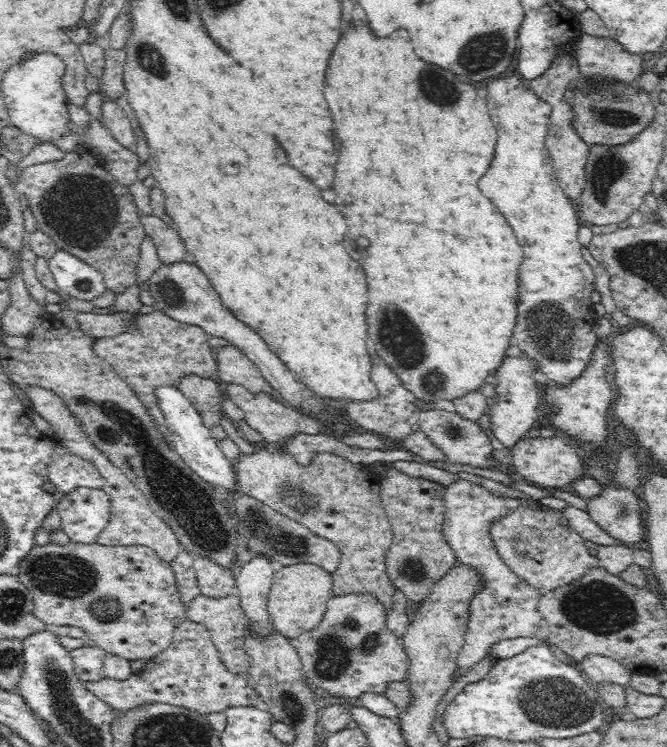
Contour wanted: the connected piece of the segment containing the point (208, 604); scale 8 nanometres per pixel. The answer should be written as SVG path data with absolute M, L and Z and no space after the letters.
M236 594L223 598L208 598L199 595L186 606L187 619L198 622L210 632L213 643L221 653L221 659L229 668L232 674L240 677L247 677L248 668L250 668L249 656L246 655L244 648L244 634L246 634L246 625L249 624L248 617L243 615L243 610L239 604L239 598Z

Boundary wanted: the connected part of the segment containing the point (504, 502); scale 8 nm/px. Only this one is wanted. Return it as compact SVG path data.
M462 478L445 487L443 499L445 510L443 535L447 543L454 549L458 561L476 569L486 581L480 588L480 592L472 598L469 606L467 630L463 637L463 644L458 650L456 668L452 672L452 682L456 682L460 676L464 676L470 670L470 666L484 660L488 656L490 646L500 640L524 637L547 641L548 624L543 620L536 605L543 592L531 587L510 571L510 568L497 556L496 547L493 546L492 539L488 535L490 520L510 512L510 508L522 505L522 507L536 509L543 506L537 501L494 496L483 486Z

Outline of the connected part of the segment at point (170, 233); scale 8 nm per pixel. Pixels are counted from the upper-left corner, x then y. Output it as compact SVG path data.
M142 214L140 222L143 225L148 237L152 238L161 262L178 262L184 260L188 252L176 234L176 230L167 222L156 216Z

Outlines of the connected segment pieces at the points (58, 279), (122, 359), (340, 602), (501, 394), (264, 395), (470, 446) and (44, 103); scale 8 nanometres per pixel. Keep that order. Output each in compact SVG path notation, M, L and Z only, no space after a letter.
M59 249L46 261L58 288L74 298L91 301L107 290L100 273L72 253Z
M153 311L150 314L138 314L135 331L122 333L116 336L97 338L93 342L93 350L96 356L106 361L116 374L128 382L128 386L140 386L140 380L136 366L142 368L142 374L152 374L156 372L170 372L174 370L194 370L196 374L204 378L216 380L216 368L213 365L214 349L207 340L210 338L204 330L194 325L178 322L162 313Z
M344 593L334 595L328 600L322 621L312 631L308 630L292 644L302 663L302 670L314 690L328 692L332 697L359 699L366 693L372 692L383 695L391 682L404 682L409 678L409 658L404 650L401 639L388 629L387 610L374 594Z
M506 356L494 374L497 385L495 395L488 408L490 428L498 442L508 449L524 438L536 421L540 420L542 414L537 409L540 405L540 385L536 381L537 377L532 376L534 370L536 370L536 363L532 360Z
M230 383L222 387L224 394L242 408L247 424L257 430L264 441L278 445L281 438L292 435L294 432L313 435L320 430L320 424L315 417L308 415L307 412L296 413L294 409L290 409L284 402L268 392L250 392L246 387Z
M438 409L420 411L416 417L417 429L422 430L436 448L442 449L448 458L446 462L468 464L468 466L476 468L492 468L494 465L499 465L497 460L492 457L492 441L487 439L484 430L477 422L460 416L456 411L448 412Z
M49 50L33 53L28 60L14 62L2 74L1 96L13 126L34 137L40 144L52 143L68 152L82 144L83 140L69 128L67 96L61 86L64 69L64 62L56 53Z

